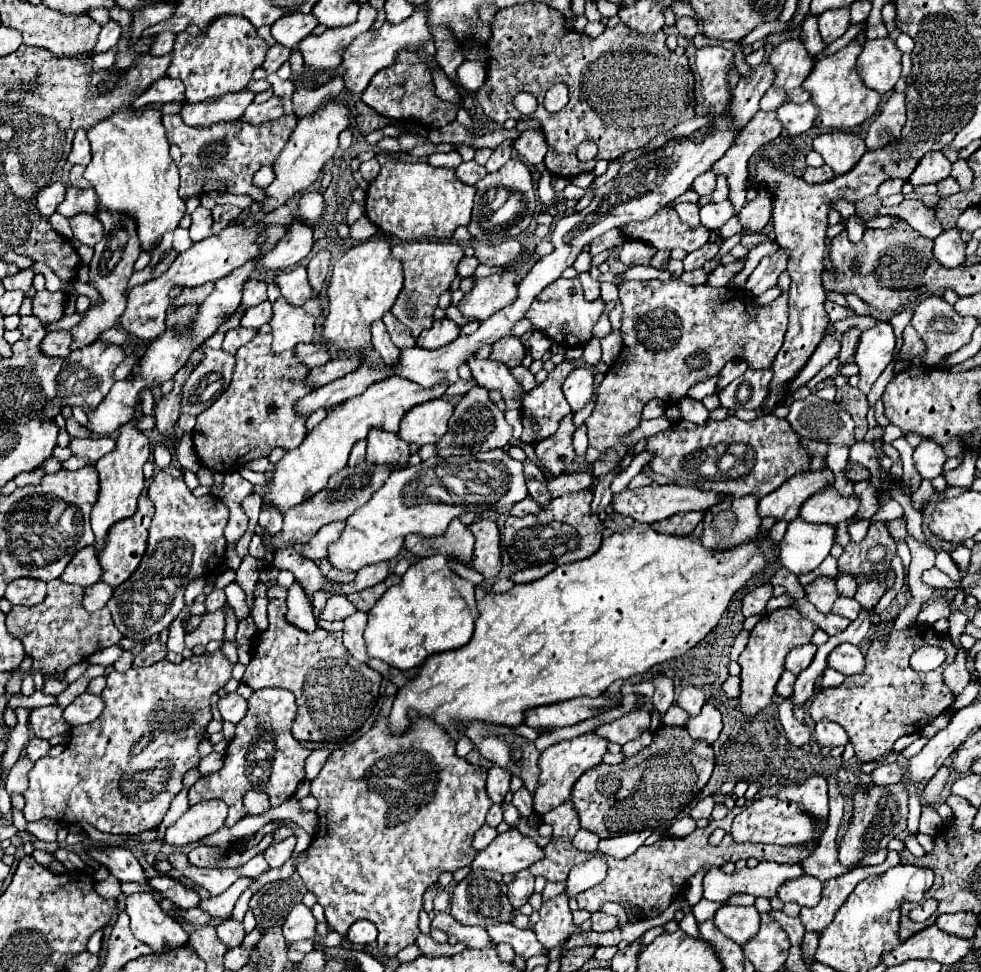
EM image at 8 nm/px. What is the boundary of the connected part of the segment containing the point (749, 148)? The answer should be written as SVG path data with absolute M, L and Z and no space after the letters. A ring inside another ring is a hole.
M758 110L758 114L738 134L730 150L712 166L716 174L726 174L730 186L730 200L740 210L746 204L746 182L748 182L748 160L766 142L778 138L782 124L774 118L774 112Z

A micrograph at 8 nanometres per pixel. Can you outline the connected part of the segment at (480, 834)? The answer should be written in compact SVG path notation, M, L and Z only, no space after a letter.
M484 824L476 834L474 834L474 840L472 840L472 848L476 848L476 850L482 850L482 848L486 848L494 838L496 838L498 834L496 834L496 830L494 828L490 828L488 824Z

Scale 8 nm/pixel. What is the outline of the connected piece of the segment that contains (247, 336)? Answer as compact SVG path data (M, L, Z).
M234 328L234 330L228 330L222 348L224 348L226 352L234 354L234 350L238 350L238 346L244 346L244 344L250 342L254 336L256 336L256 330L250 330L250 328Z

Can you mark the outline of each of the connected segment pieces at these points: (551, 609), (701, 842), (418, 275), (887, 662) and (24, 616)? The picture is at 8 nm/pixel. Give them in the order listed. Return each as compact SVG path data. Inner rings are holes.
M634 522L634 526L630 526L630 530L624 532L616 532L610 538L604 538L600 550L596 554L592 554L586 560L578 560L574 564L566 564L566 566L558 566L556 570L552 570L550 574L546 574L544 578L530 582L530 584L516 584L510 592L504 594L494 594L488 592L480 602L478 602L478 620L476 620L476 630L474 636L470 638L470 642L466 646L462 646L460 650L450 650L450 652L442 652L442 654L434 654L430 658L426 658L422 662L422 666L418 668L418 674L410 678L410 682L406 682L402 688L398 688L396 696L394 696L394 704L392 710L388 714L388 730L398 736L398 734L406 734L412 726L410 720L410 712L418 712L420 716L426 716L430 720L434 720L438 726L442 726L450 736L462 736L468 728L468 724L472 722L486 722L486 724L504 724L508 728L516 728L520 724L524 724L526 720L526 712L538 706L546 706L546 704L556 704L562 700L572 700L572 698L580 698L580 696L588 696L588 698L596 698L600 696L614 680L618 678L632 678L638 674L646 674L650 672L654 666L670 660L670 658L678 658L682 654L686 654L692 646L696 646L720 620L722 612L728 608L732 596L756 574L766 566L766 560L762 558L762 554L756 550L756 542L762 540L762 534L758 534L758 538L750 544L738 546L734 548L734 552L712 552L708 548L704 548L700 544L700 540L692 540L690 536L686 538L674 538L674 536L666 536L666 534L658 534L652 530L650 524L640 524Z
M735 806L729 811L728 816L724 820L712 820L706 828L696 828L692 834L682 836L682 838L674 838L674 836L664 836L658 842L654 842L652 846L640 846L632 856L616 860L610 856L604 856L600 852L590 854L592 856L600 856L606 860L608 864L608 874L606 878L592 886L590 890L584 890L582 894L576 896L578 900L578 908L584 908L588 912L596 912L600 910L606 902L616 902L624 908L634 908L642 920L646 918L656 918L660 916L670 904L672 900L684 892L688 880L702 868L702 870L710 870L710 868L720 868L724 862L736 862L740 858L748 860L750 856L758 858L758 860L780 862L780 864L790 864L790 862L800 862L804 858L808 858L818 842L810 840L804 844L794 844L794 846L766 846L766 844L738 844L732 840L730 834L730 824L732 818L740 813L744 807ZM716 828L724 828L726 836L722 840L722 844L718 848L712 848L708 844L708 836L716 830Z
M394 242L390 254L402 260L404 268L404 288L392 314L408 326L412 338L418 338L422 330L432 326L434 308L438 306L438 296L450 288L450 282L458 276L456 266L464 256L464 248L458 242Z
M916 624L908 630L892 630L888 642L882 644L882 634L872 640L872 646L866 652L866 668L860 674L848 676L840 686L820 688L812 702L810 714L812 720L818 722L828 718L840 724L856 750L856 758L860 762L880 760L886 752L892 752L892 746L898 738L906 734L918 734L928 722L946 712L952 704L952 694L944 684L944 668L954 662L956 648L952 642L942 640L930 626ZM922 646L938 646L946 650L946 662L932 672L916 672L910 668L908 660L912 652Z
M50 580L48 594L42 604L12 606L12 610L6 614L8 632L14 634L24 644L26 654L34 658L32 672L40 670L42 674L58 674L58 678L62 678L68 666L78 664L92 656L94 652L118 644L124 638L122 632L118 632L118 628L114 626L110 610L88 612L82 606L82 598L84 598L82 586L66 584L62 580Z

